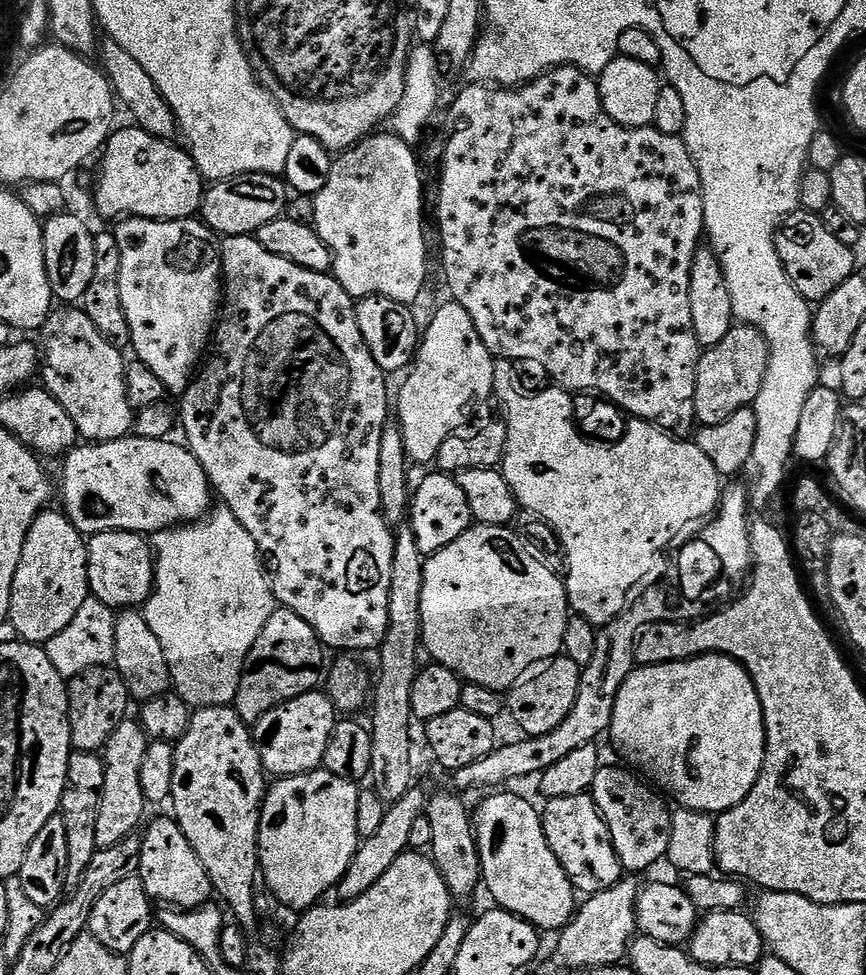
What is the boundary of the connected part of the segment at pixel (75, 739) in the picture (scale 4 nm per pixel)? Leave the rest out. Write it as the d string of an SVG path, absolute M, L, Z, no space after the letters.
M115 667L88 669L72 678L68 684L68 717L73 749L99 753L114 734L115 728L129 715L128 704L128 687Z

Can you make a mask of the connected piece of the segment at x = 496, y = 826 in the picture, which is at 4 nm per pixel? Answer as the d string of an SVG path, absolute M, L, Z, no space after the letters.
M508 790L485 795L488 797L481 802L480 809L475 809L474 812L476 845L480 851L483 887L485 889L488 887L493 900L491 903L495 907L505 908L507 912L521 916L541 933L559 933L560 929L565 928L576 915L578 893L573 888L566 870L562 870L558 858L554 858L554 850L550 850L550 842L546 842L541 809L535 808L524 796L515 796L512 792L504 791Z

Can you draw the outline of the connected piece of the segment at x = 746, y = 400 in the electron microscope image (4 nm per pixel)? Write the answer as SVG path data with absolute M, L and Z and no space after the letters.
M737 323L718 342L718 346L703 349L698 362L698 374L694 382L694 410L696 419L705 428L726 422L738 410L752 408L762 390L766 370L770 362L770 350L766 338L754 326Z

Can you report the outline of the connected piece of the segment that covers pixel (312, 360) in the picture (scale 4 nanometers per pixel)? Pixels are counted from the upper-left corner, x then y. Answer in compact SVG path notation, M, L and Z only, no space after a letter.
M255 235L227 237L227 239L219 245L219 250L220 266L222 269L222 307L218 312L218 323L214 329L214 339L211 341L210 351L207 353L206 359L202 364L203 371L193 379L192 385L190 385L179 397L178 420L182 428L184 424L185 438L183 437L183 439L186 441L187 448L194 454L194 458L198 458L202 470L206 470L208 482L212 486L213 493L215 493L219 499L220 496L224 499L221 500L223 507L228 508L234 514L234 518L238 518L238 522L242 522L242 526L246 526L246 534L250 534L250 538L254 538L254 542L260 548L261 553L267 557L266 564L270 569L272 593L276 595L277 605L294 610L294 614L298 614L298 618L303 618L304 621L310 622L310 626L314 626L314 634L318 634L318 638L325 649L332 650L332 648L340 648L336 650L343 650L348 654L361 654L360 652L366 651L367 648L372 648L372 650L379 649L380 643L384 640L384 635L388 629L390 570L394 566L394 546L396 545L393 529L386 522L384 511L382 510L382 498L378 494L378 446L382 446L382 434L385 428L389 427L390 424L390 392L388 396L388 384L386 382L386 380L388 380L387 373L382 371L378 366L378 362L374 362L374 354L370 354L370 350L362 338L362 330L358 330L358 318L356 317L356 304L354 303L354 298L338 281L336 281L335 275L326 272L306 270L302 266L298 266L286 258L278 258L274 254L270 254L266 250L266 246L259 244L259 242L256 241Z

